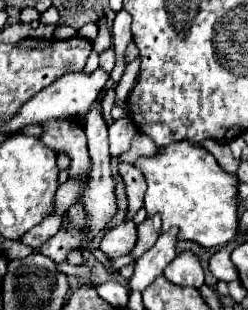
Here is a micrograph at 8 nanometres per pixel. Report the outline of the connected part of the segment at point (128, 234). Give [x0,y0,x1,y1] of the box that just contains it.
[100,220,138,258]

